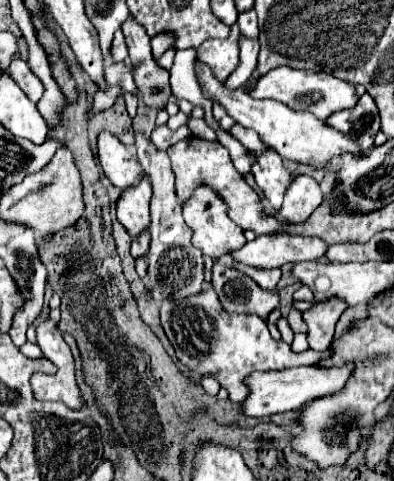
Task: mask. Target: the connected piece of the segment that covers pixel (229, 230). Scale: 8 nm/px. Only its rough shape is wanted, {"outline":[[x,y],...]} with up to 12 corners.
{"outline":[[208,186],[184,204],[192,244],[212,260],[246,244]]}

